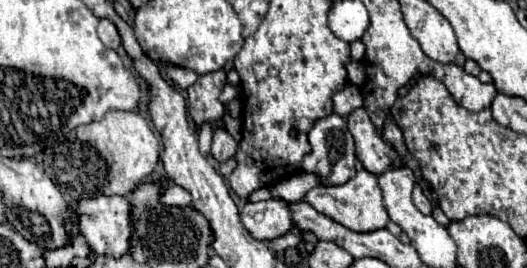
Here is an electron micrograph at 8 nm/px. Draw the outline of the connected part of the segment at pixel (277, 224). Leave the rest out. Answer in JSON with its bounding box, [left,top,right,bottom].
[240,200,294,240]

